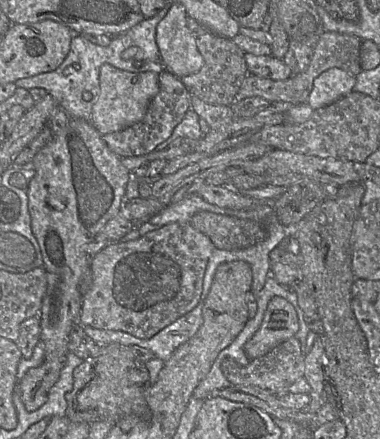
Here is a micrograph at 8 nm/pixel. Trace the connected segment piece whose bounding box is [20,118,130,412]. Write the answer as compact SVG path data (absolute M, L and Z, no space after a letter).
M70 118L67 126L35 155L32 165L35 175L28 184L28 208L32 232L44 262L47 290L39 314L44 361L40 366L30 368L20 381L20 397L28 412L36 411L45 404L49 390L59 379L69 353L70 332L80 325L83 295L92 284L91 256L86 252L87 245L120 212L130 179L130 171L122 164L121 158L109 149L94 126L81 118Z

